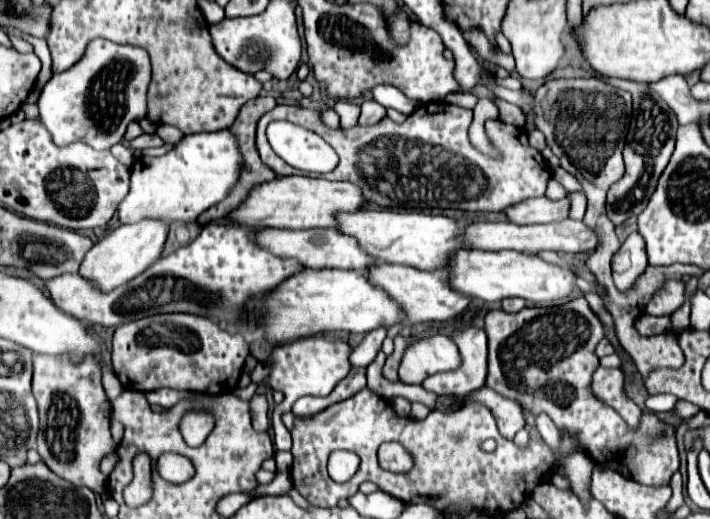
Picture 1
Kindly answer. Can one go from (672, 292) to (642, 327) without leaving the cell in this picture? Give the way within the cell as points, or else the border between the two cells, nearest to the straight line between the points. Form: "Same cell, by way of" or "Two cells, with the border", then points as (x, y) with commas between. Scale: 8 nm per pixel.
Two cells, with the border (644, 314), (649, 314), (655, 317), (669, 316)

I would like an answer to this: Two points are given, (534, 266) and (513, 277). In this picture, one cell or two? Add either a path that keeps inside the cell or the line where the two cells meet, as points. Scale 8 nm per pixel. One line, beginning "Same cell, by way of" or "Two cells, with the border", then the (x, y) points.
Same cell, by way of (527, 278)

